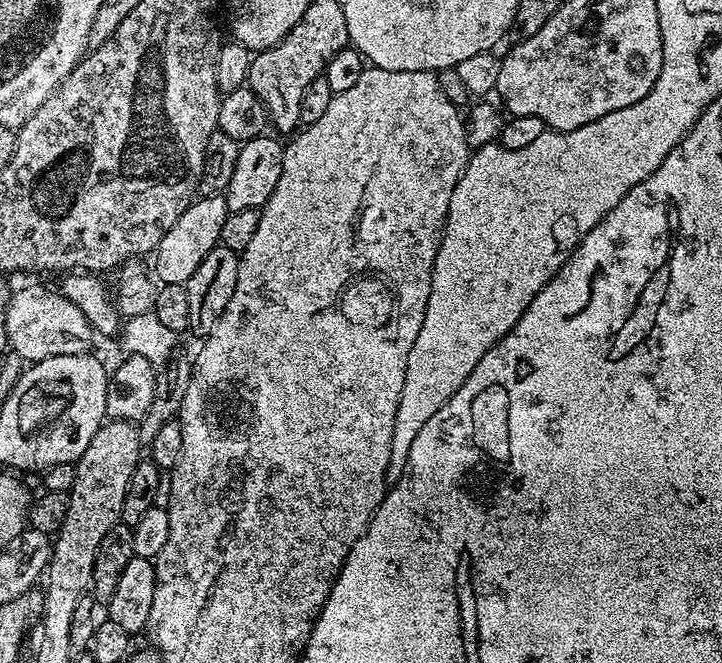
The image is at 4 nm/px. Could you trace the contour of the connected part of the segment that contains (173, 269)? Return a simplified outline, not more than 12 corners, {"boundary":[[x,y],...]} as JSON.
{"boundary":[[200,196],[154,249],[160,284],[187,285],[220,243],[223,196]]}

